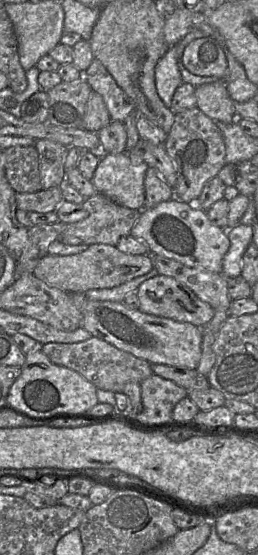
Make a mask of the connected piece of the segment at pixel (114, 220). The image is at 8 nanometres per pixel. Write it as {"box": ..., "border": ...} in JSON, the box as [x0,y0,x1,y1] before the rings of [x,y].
{"box":[58,193,143,246],"border":[[[100,193],[86,198],[82,206],[88,213],[88,216],[75,223],[66,223],[65,231],[58,238],[64,244],[110,244],[116,246],[121,237],[130,234],[131,229],[139,219],[143,210],[127,208]]]}

